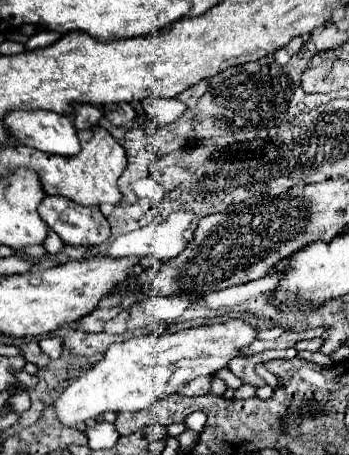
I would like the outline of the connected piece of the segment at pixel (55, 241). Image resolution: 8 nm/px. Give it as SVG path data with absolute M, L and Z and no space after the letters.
M49 231L49 235L47 235L47 243L43 243L43 247L47 249L47 253L57 255L57 253L61 253L61 249L65 247L65 243L61 241L61 237L59 237L55 231Z

